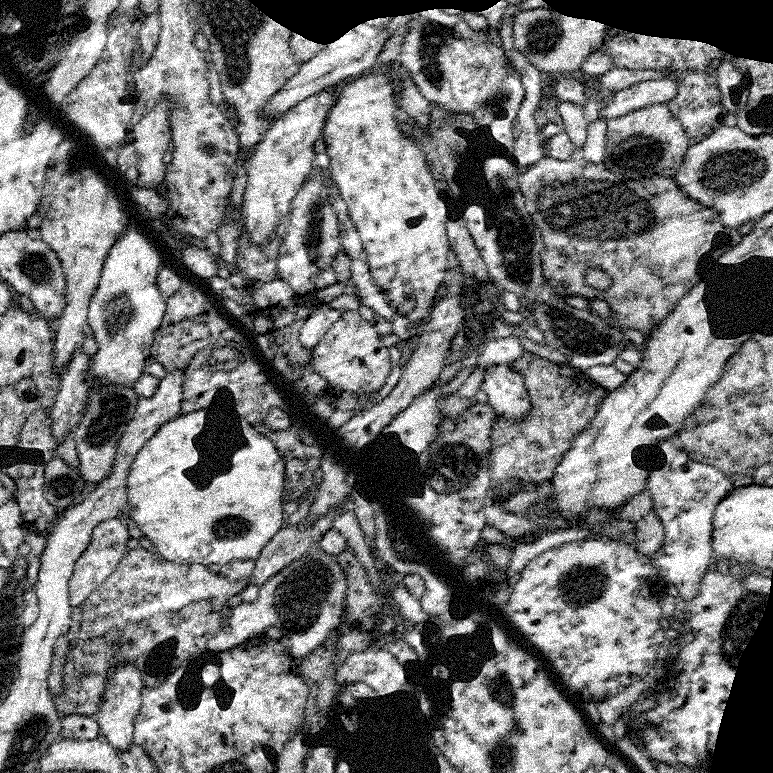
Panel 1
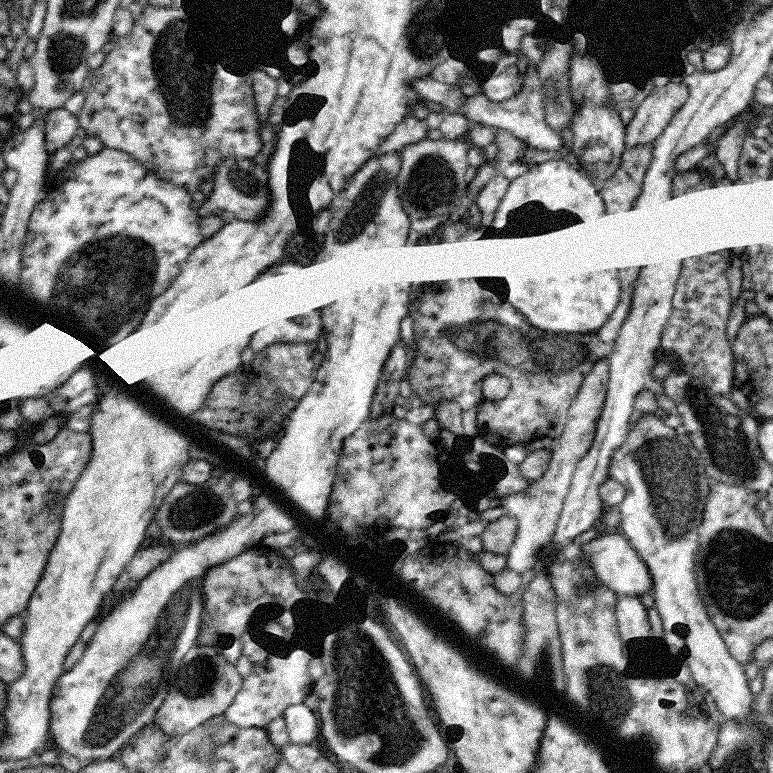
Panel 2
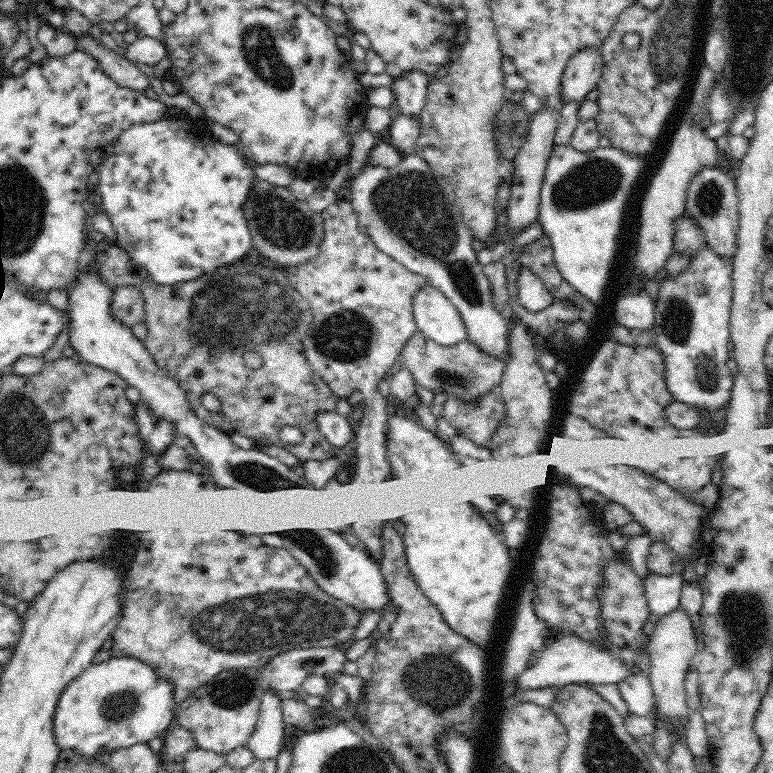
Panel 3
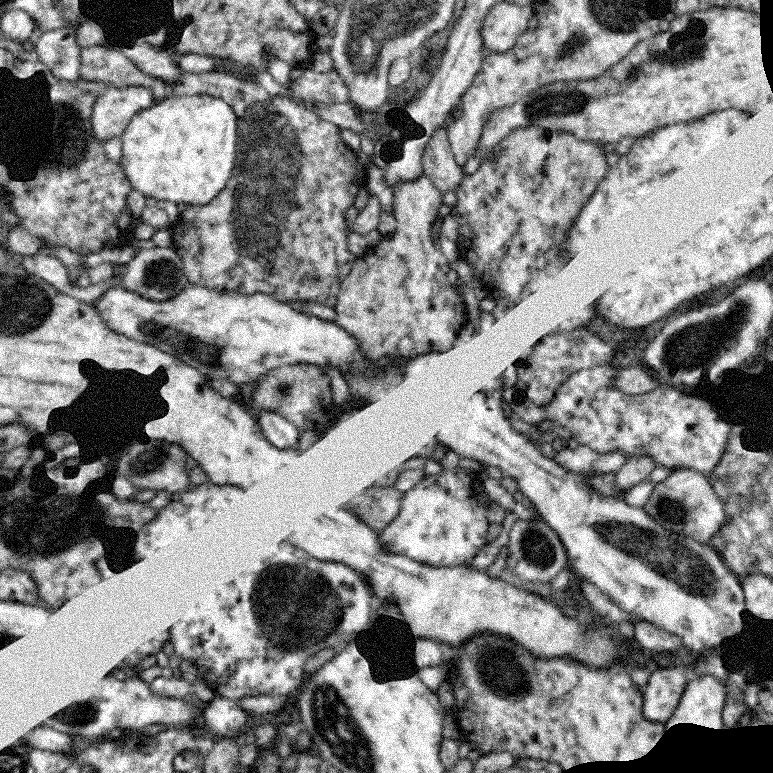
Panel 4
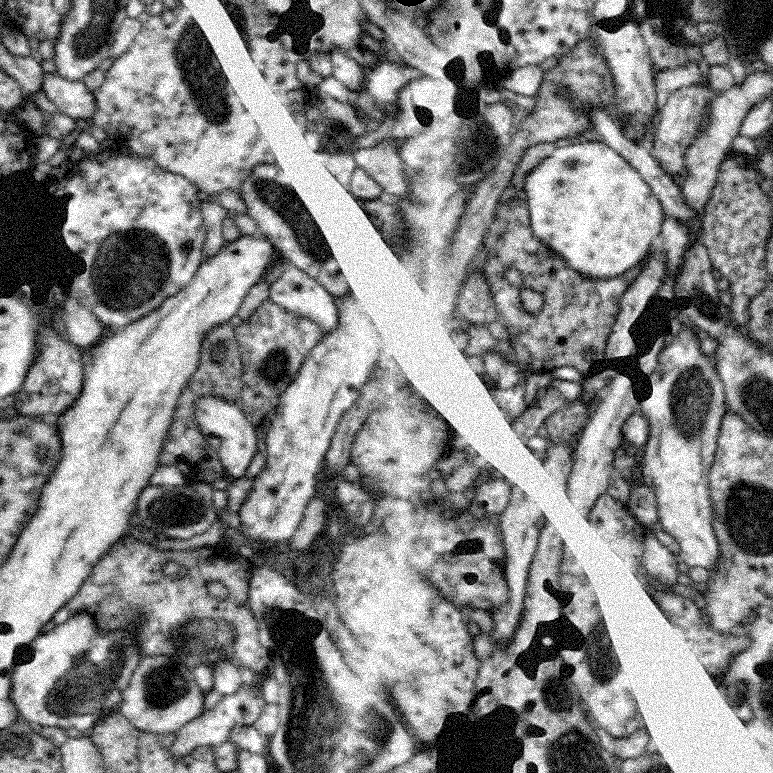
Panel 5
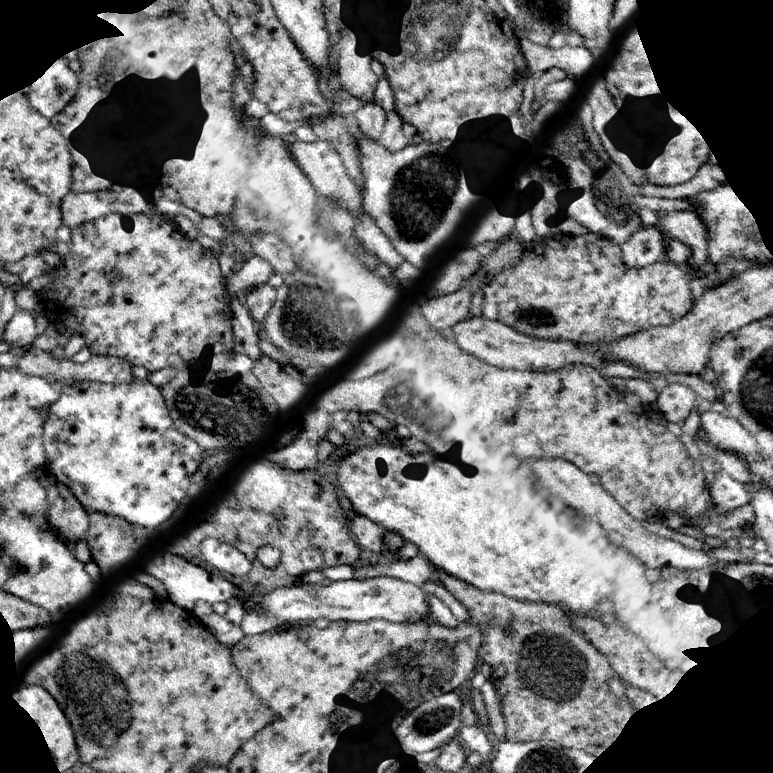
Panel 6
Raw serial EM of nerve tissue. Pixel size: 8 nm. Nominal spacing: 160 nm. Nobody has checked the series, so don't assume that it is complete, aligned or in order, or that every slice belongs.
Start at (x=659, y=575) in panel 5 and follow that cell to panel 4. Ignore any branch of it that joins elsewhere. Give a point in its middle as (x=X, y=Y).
(x=503, y=24)

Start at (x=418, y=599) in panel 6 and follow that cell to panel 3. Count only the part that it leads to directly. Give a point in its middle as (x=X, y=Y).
(x=343, y=572)

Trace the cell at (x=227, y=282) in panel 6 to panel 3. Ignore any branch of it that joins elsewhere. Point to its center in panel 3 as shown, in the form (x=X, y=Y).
(x=411, y=213)

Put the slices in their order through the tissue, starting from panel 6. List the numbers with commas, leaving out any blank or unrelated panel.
6, 3, 1, 5, 2, 4

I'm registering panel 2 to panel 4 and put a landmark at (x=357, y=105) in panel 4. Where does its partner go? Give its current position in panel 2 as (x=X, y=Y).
(x=577, y=447)

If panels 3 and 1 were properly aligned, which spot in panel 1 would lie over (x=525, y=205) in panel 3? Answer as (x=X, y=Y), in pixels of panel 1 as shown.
(x=306, y=517)

